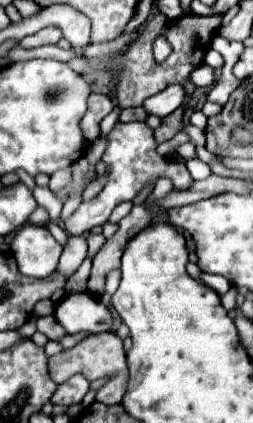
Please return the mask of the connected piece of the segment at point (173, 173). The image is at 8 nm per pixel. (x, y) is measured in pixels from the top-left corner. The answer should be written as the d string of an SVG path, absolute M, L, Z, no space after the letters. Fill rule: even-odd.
M115 123L113 131L109 133L109 147L103 153L103 163L107 165L107 183L95 199L83 201L79 209L65 221L65 231L69 235L81 235L95 225L103 225L119 203L133 201L147 185L155 183L159 177L171 179L175 191L187 191L193 185L185 163L175 163L157 153L157 141L153 137L153 129L147 123Z

